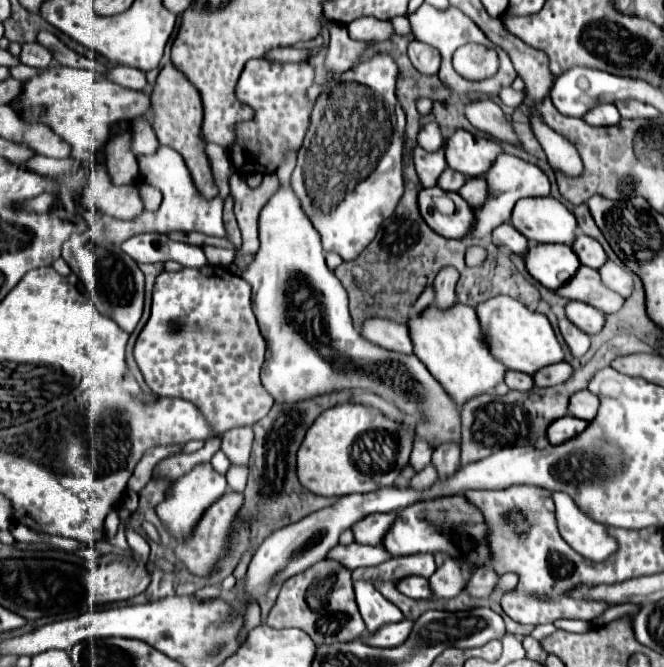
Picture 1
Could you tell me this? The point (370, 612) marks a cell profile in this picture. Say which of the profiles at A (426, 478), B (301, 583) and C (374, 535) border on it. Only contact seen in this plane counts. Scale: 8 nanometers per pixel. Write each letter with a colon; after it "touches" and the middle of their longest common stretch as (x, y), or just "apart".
A: apart
B: touches (358, 607)
C: apart

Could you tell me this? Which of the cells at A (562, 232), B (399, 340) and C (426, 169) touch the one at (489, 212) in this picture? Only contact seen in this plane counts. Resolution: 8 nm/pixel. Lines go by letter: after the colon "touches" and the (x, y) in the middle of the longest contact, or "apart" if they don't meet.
A: touches (524, 198)
B: apart
C: apart

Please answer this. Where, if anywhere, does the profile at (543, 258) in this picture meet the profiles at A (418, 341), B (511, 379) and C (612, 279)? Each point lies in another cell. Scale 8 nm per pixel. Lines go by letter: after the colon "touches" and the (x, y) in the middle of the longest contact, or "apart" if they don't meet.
A: apart
B: apart
C: apart

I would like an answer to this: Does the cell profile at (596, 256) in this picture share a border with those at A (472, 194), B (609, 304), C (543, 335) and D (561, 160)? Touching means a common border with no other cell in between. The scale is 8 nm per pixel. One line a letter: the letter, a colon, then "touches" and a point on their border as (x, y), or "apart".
A: apart
B: touches (588, 266)
C: apart
D: apart

